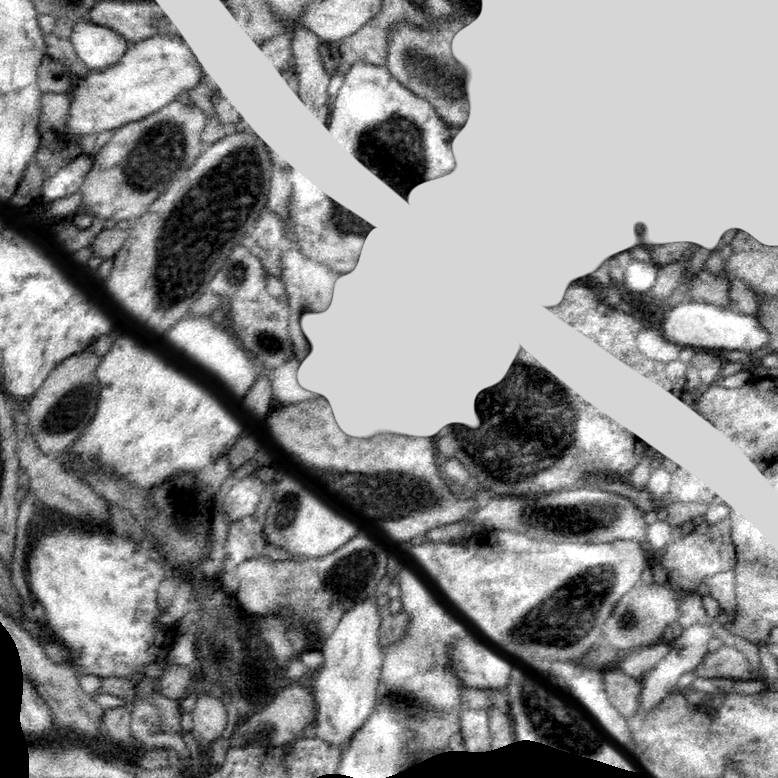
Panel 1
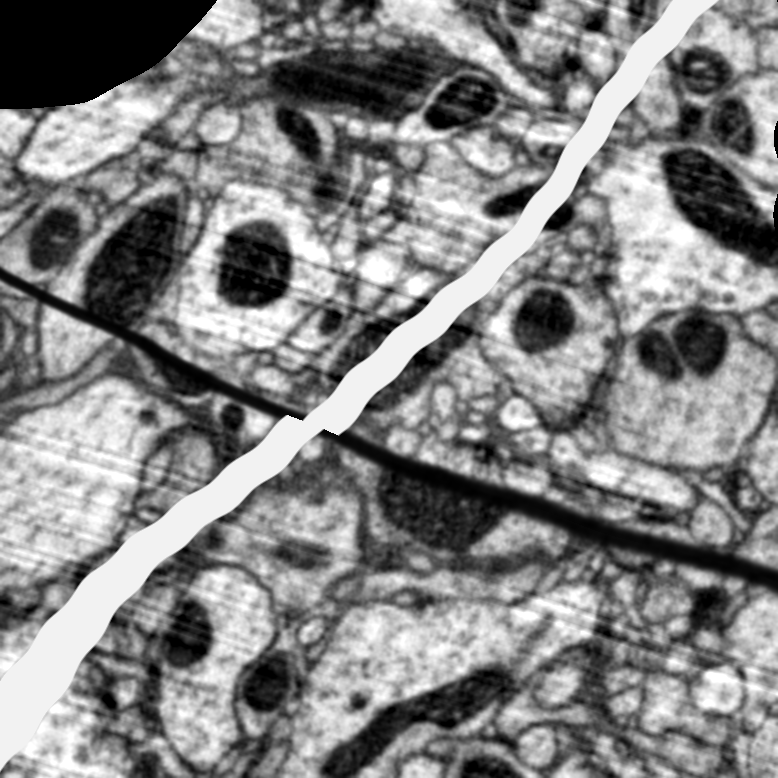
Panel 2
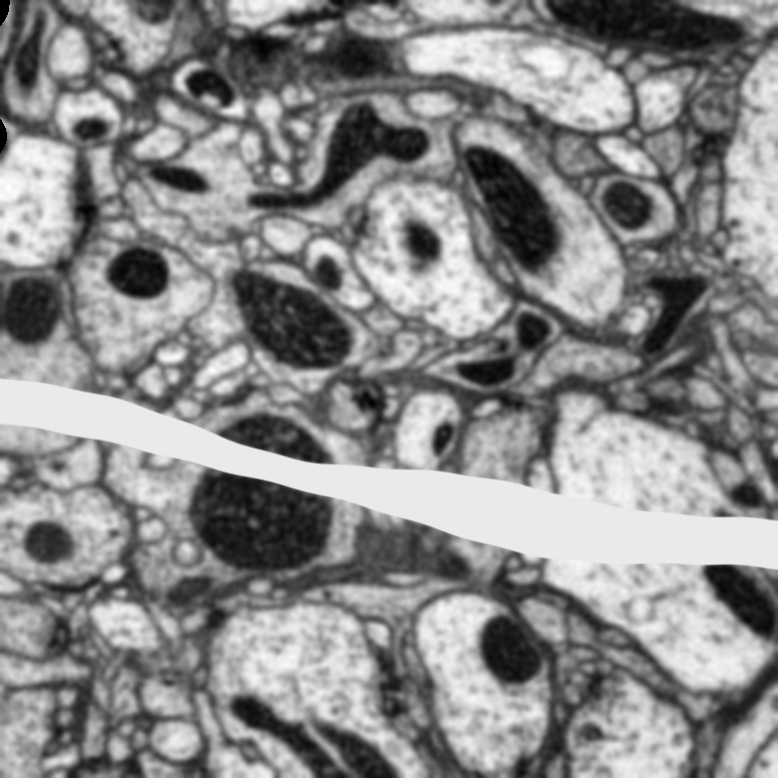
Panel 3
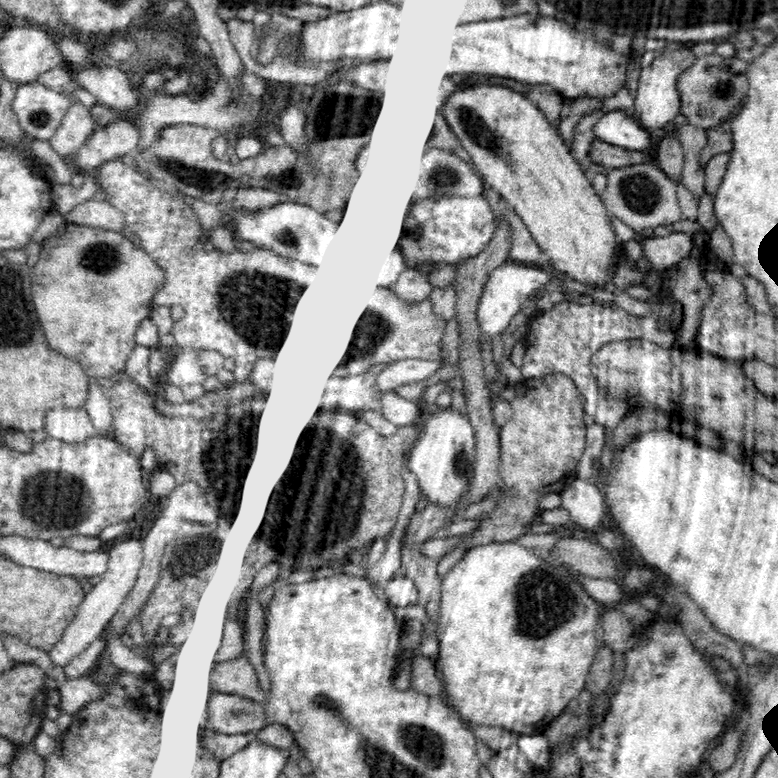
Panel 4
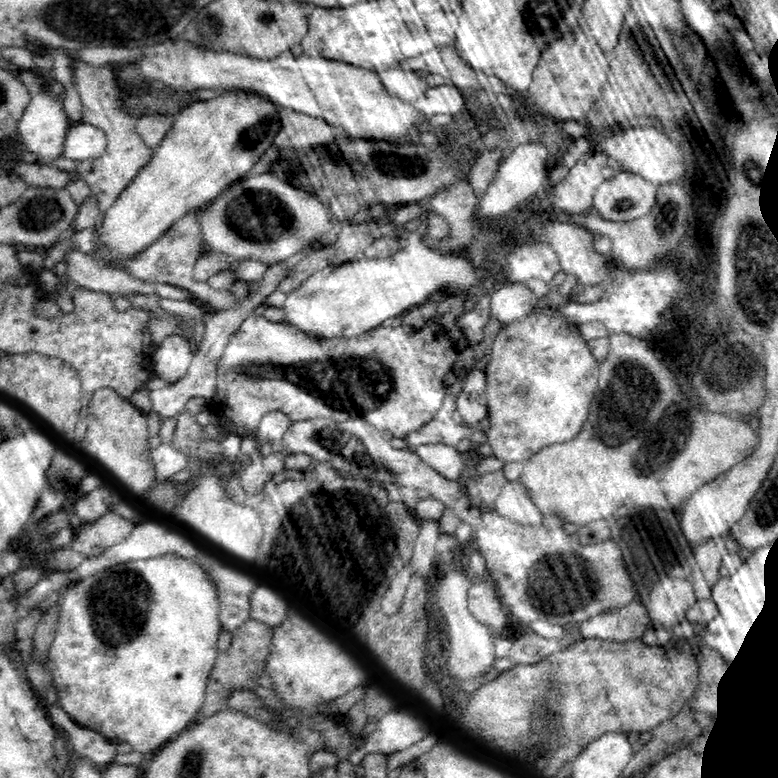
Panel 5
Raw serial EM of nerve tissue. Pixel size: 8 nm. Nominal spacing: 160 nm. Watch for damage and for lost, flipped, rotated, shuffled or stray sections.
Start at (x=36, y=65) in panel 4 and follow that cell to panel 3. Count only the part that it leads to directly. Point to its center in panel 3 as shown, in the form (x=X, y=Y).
(x=68, y=57)

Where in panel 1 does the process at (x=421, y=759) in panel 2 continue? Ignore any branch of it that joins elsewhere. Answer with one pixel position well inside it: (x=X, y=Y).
(x=487, y=667)

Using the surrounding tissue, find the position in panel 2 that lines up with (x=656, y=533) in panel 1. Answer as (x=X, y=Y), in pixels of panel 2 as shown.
(x=592, y=577)

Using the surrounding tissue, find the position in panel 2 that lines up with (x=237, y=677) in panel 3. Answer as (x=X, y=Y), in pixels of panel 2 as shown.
(x=461, y=689)

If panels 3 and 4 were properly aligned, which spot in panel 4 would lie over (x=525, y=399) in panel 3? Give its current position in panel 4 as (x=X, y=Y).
(x=553, y=380)

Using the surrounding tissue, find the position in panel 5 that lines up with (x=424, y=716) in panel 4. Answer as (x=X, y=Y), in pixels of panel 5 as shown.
(x=211, y=713)

